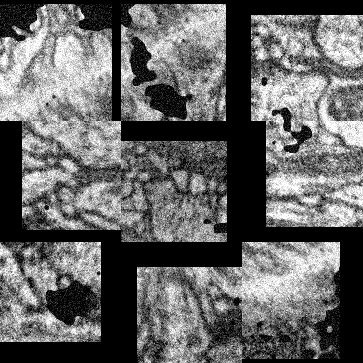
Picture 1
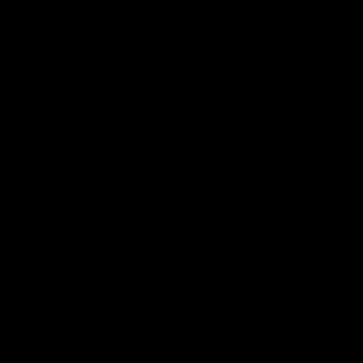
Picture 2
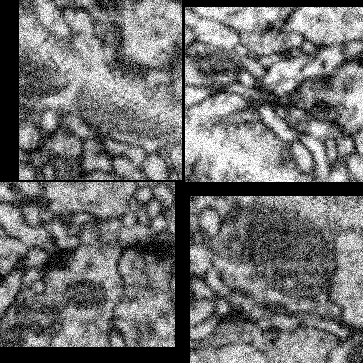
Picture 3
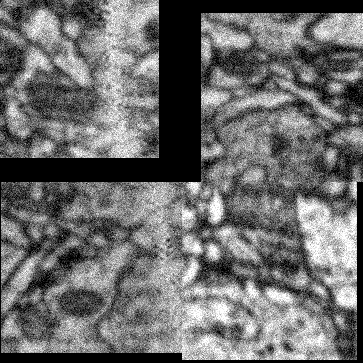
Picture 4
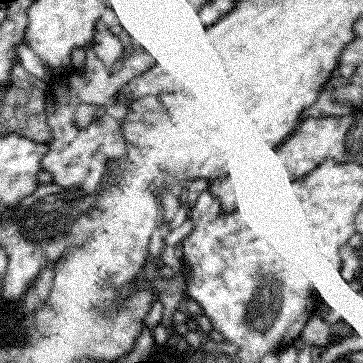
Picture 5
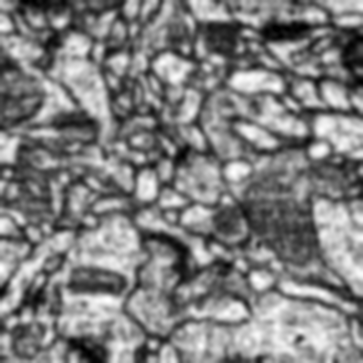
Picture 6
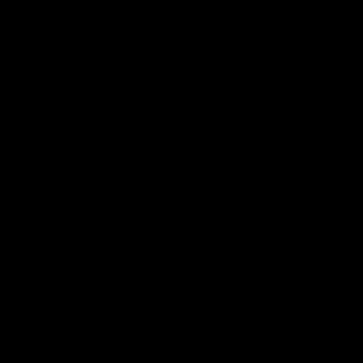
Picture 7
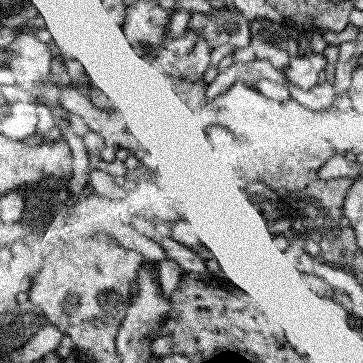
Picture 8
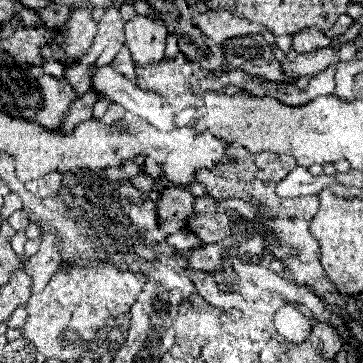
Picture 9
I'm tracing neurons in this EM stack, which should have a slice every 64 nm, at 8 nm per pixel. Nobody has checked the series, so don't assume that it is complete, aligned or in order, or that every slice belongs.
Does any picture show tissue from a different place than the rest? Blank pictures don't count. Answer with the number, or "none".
5

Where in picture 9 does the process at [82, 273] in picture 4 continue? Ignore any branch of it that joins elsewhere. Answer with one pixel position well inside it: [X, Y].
[82, 318]

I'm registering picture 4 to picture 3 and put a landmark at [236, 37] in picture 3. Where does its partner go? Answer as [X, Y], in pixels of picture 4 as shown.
[246, 36]

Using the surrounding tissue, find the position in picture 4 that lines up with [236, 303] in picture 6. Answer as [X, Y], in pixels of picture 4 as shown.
[239, 312]

